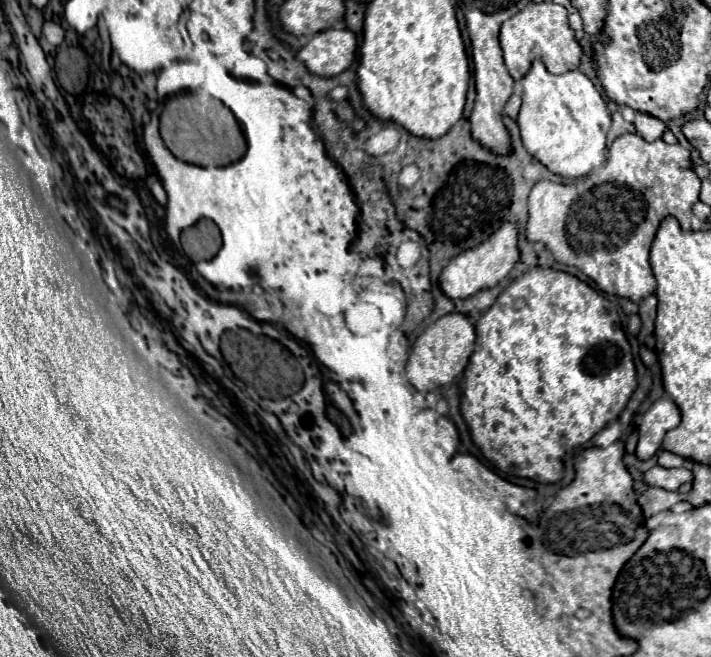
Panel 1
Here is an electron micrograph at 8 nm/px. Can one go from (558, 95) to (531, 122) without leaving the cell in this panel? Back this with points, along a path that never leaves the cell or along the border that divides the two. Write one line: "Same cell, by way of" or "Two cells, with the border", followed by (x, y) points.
Same cell, by way of (547, 114)

